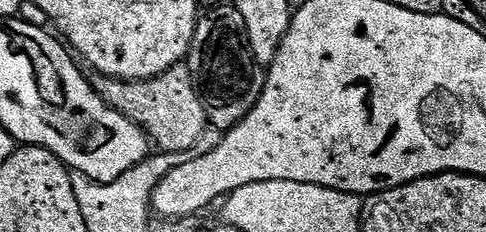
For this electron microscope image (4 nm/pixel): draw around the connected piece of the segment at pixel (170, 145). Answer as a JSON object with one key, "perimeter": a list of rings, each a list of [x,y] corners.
{"perimeter":[[[181,62],[175,67],[170,67],[165,73],[161,73],[155,79],[111,79],[107,75],[96,74],[93,86],[98,95],[117,113],[121,113],[130,123],[135,123],[146,133],[148,140],[155,143],[160,152],[174,153],[176,151],[194,152],[203,130],[208,130],[207,114],[203,108],[201,97],[195,88],[195,82],[191,76],[186,62]]]}

